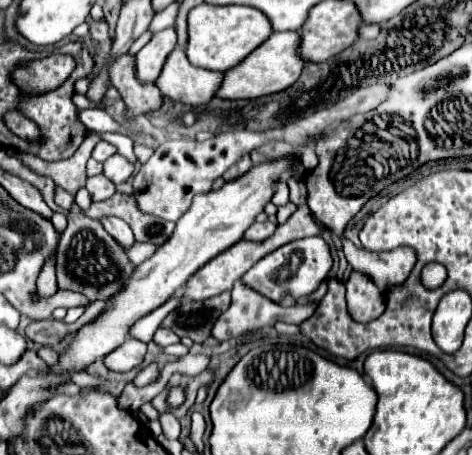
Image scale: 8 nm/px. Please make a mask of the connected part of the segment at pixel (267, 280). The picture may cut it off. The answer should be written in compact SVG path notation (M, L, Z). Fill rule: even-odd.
M312 236L312 238L302 238L302 240L294 240L270 254L266 254L260 262L256 262L244 276L242 282L246 286L250 286L252 290L256 290L258 294L280 302L286 294L290 294L292 298L300 298L304 294L314 292L320 282L328 276L332 268L332 256L330 256L330 248L324 242L322 236Z

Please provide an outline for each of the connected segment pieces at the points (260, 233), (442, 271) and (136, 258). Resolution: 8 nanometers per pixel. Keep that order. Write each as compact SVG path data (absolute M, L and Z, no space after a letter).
M254 222L246 232L244 232L244 238L246 240L266 240L274 234L276 230L276 224L272 222Z
M428 264L426 274L422 274L422 282L426 288L436 288L446 280L446 268L440 264Z
M136 242L130 250L128 250L128 258L134 262L134 264L142 264L144 260L148 260L148 256L152 256L152 252L156 250L158 246L152 244L152 242Z

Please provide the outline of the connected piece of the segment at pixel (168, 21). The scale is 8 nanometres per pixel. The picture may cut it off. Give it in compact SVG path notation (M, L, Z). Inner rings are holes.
M170 4L166 10L158 12L158 14L154 16L154 20L156 20L156 26L158 26L160 30L164 30L166 26L174 26L174 20L176 20L176 10L174 10L174 4Z

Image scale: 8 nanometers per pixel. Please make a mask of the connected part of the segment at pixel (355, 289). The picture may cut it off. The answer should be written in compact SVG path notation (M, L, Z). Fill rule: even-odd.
M352 270L348 282L346 282L346 300L348 300L348 310L350 316L358 322L370 322L378 318L386 304L384 304L384 294L380 288L374 284L374 280L358 270Z

